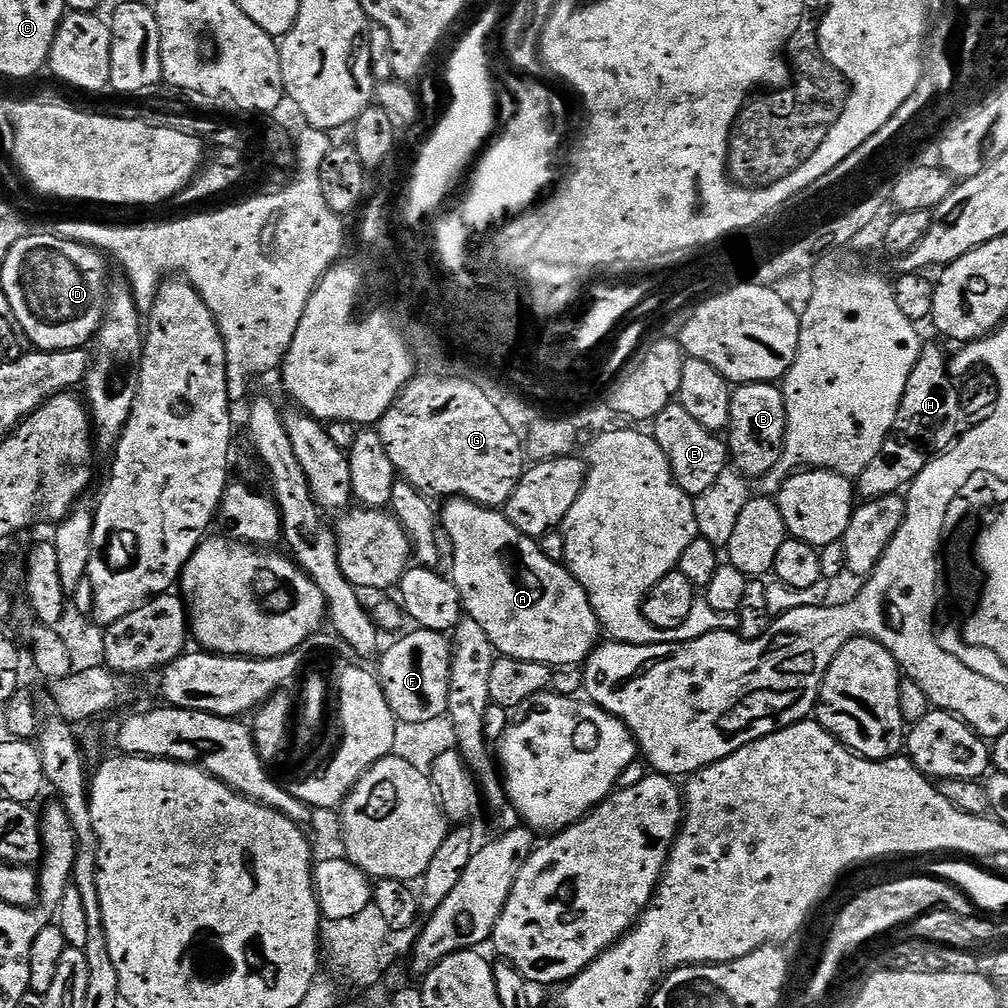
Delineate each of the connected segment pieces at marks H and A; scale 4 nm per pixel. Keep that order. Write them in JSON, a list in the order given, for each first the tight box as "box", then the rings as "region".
[{"box":[858,344,960,500],"region":[[[932,344],[921,347],[920,357],[910,374],[910,382],[906,382],[906,394],[900,403],[898,418],[892,427],[892,434],[889,440],[884,443],[882,450],[874,458],[870,466],[866,466],[865,472],[858,478],[858,492],[864,500],[874,500],[878,496],[894,496],[903,493],[911,485],[913,480],[922,474],[922,470],[931,460],[948,451],[949,441],[944,441],[948,431],[960,420],[960,396],[952,385],[950,377],[950,360],[938,345]]]},{"box":[438,498,602,670],"region":[[[448,498],[443,501],[443,504],[438,512],[438,520],[446,533],[447,543],[448,540],[452,543],[452,572],[450,571],[450,579],[455,582],[458,594],[462,598],[467,619],[478,622],[478,626],[482,626],[482,630],[486,630],[486,638],[490,638],[490,642],[500,656],[518,658],[522,662],[542,662],[556,670],[568,668],[571,664],[576,664],[576,666],[583,665],[588,655],[596,649],[596,645],[601,643],[602,627],[600,619],[596,617],[596,611],[592,608],[592,603],[586,594],[586,590],[573,578],[567,567],[561,561],[546,558],[546,554],[540,548],[539,543],[533,537],[522,534],[517,530],[509,522],[507,515],[503,511],[495,508],[486,508],[482,504],[476,504],[472,500],[463,498]]]}]

